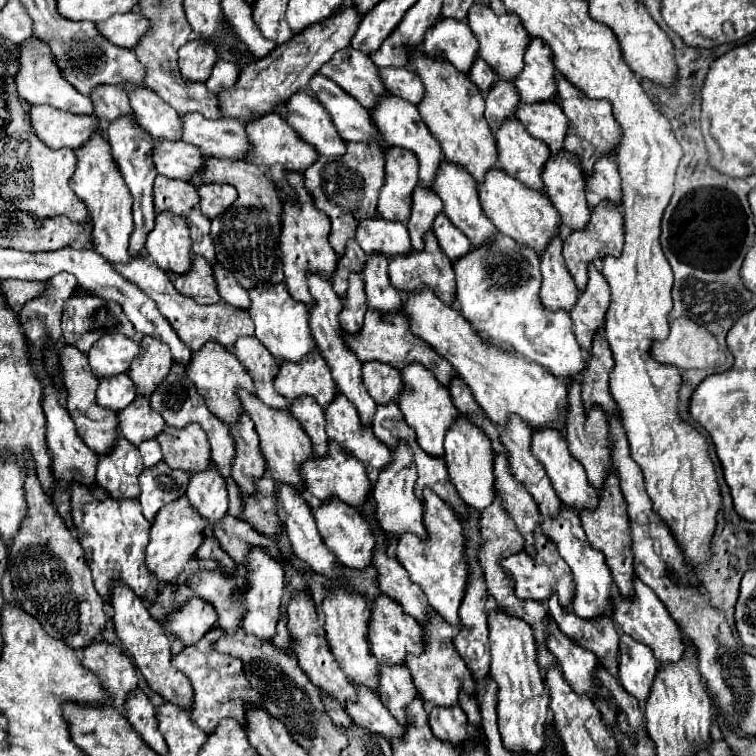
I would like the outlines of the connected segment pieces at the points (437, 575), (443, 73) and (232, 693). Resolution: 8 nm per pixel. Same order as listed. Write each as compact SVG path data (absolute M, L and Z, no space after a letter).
M424 489L424 527L426 537L420 539L418 535L398 535L396 543L396 559L404 565L410 579L422 587L428 597L428 603L452 625L460 627L458 607L466 589L466 557L464 557L464 537L458 523L456 513L446 505L432 489Z
M418 49L410 55L410 65L424 83L424 97L418 103L418 111L430 133L438 139L444 159L466 167L476 183L482 183L486 171L496 165L496 141L484 119L482 93L466 75L462 75L456 67L450 67L446 59L434 59Z
M212 629L196 645L184 647L178 655L172 657L172 665L178 671L182 671L184 675L188 675L188 679L192 683L194 699L192 699L192 705L188 709L190 721L196 727L202 727L202 731L206 731L206 733L212 733L214 727L218 725L218 721L224 719L224 717L232 717L232 719L236 719L236 721L240 721L244 725L244 705L248 701L258 703L258 691L254 691L250 687L248 679L244 677L242 661L234 659L230 655L218 653L214 649L214 641L220 635L222 635L220 629Z

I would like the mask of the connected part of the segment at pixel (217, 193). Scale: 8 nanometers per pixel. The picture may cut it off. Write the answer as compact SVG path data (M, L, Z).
M208 183L204 187L198 187L200 195L200 207L206 217L220 215L226 207L230 207L236 199L236 187L234 185L220 185L220 183Z

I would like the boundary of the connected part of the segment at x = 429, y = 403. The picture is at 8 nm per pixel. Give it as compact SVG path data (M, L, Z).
M410 363L410 367L404 367L400 371L400 375L402 375L404 385L402 385L402 393L398 397L398 407L402 411L406 425L416 431L416 441L428 455L442 455L444 453L444 447L442 447L444 435L446 435L448 427L452 425L454 417L458 415L458 409L454 407L454 403L450 399L450 391L446 387L442 387L442 383L438 383L438 379L434 379L434 375L430 375L430 371L426 371L426 367L422 367L418 363Z

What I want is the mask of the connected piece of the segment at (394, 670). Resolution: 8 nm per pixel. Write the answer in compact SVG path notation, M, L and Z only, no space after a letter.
M380 667L378 695L400 725L406 725L406 705L418 695L406 667Z

